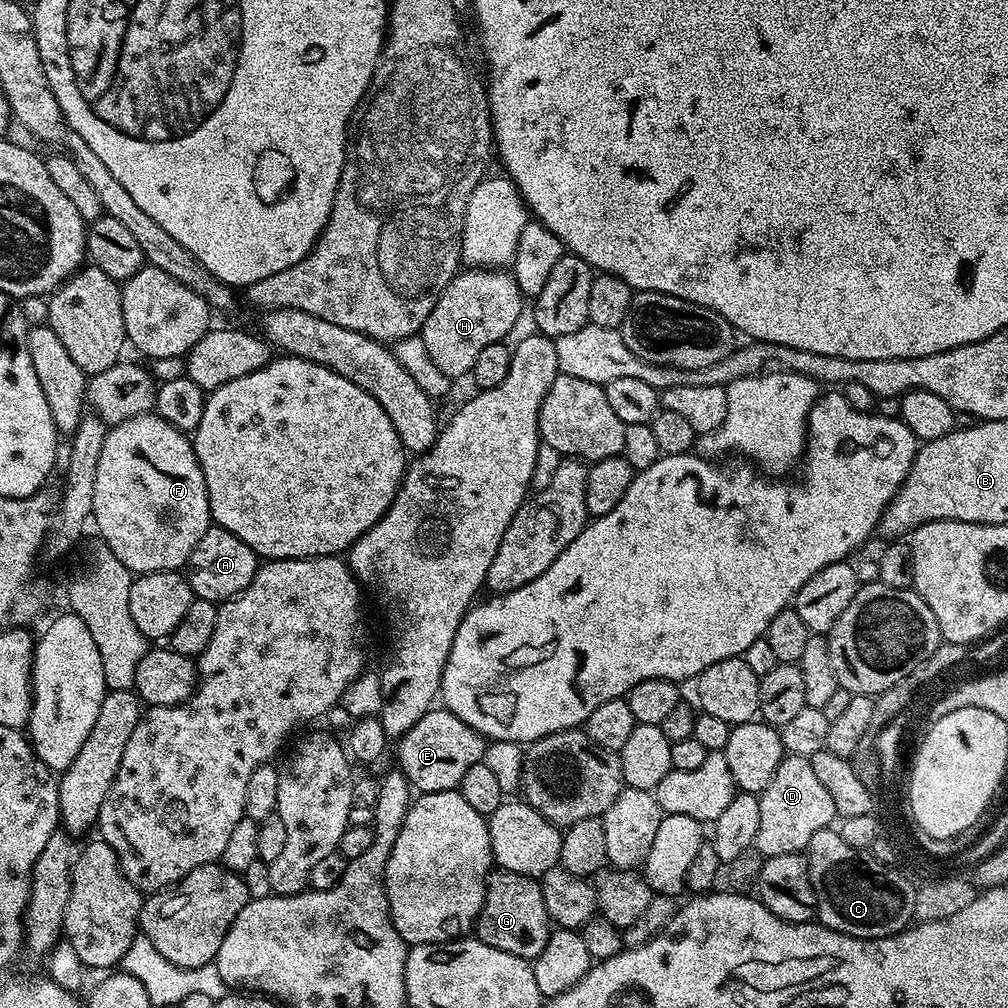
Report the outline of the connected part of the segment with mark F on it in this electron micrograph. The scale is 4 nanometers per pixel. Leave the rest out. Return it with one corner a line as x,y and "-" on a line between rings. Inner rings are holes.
135,416
107,429
98,474
94,481
91,519
96,520
103,547
109,548
134,574
145,572
174,572
188,563
194,546
212,524
206,478
192,449
192,441
160,416

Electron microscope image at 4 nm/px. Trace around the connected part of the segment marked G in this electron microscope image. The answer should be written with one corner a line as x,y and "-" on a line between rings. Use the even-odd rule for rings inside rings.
503,870
493,871
489,875
480,919
474,925
475,935
481,942
494,946
494,950
506,950
506,954
514,954
531,962
536,959
538,954
542,954
542,946
546,946
548,936
553,930
553,925
546,914
546,902
542,902
539,879

